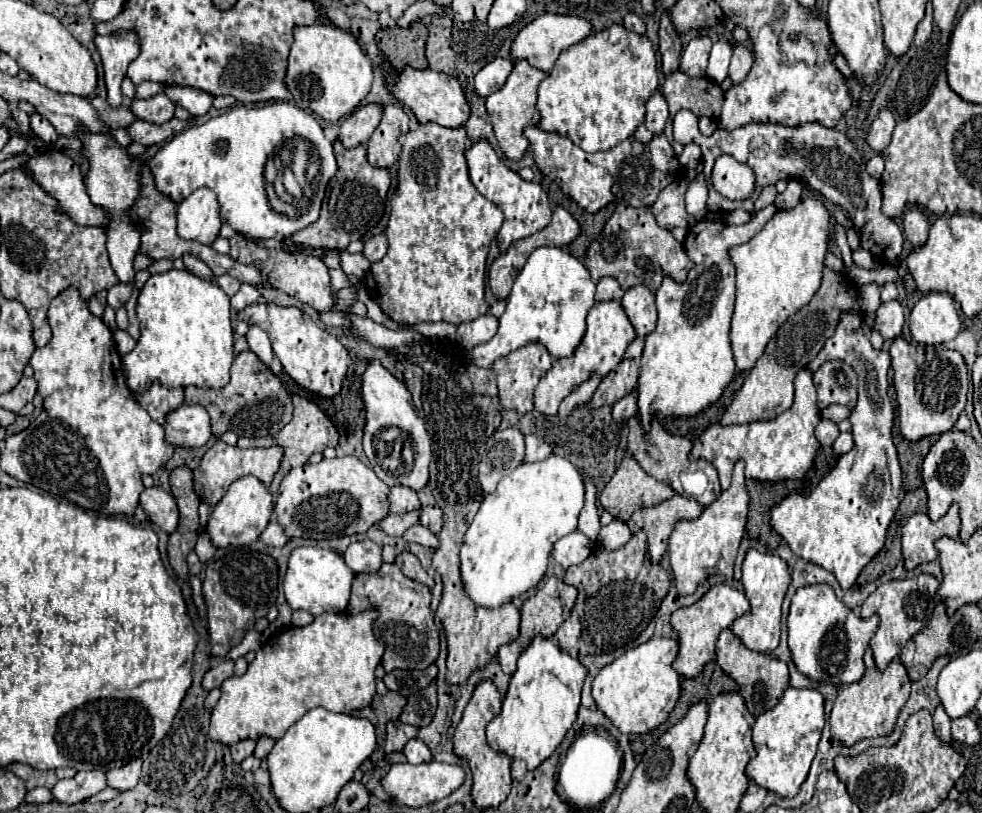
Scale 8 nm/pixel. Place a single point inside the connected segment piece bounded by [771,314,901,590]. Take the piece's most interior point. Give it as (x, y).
(841, 524)

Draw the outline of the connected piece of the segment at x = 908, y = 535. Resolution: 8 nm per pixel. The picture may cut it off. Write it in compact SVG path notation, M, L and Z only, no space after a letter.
M951 504L949 512L937 522L933 522L923 512L911 514L901 528L905 568L911 570L921 562L935 560L939 554L937 554L933 542L941 536L957 538L959 528L961 528L961 518L959 518L959 506L957 504Z

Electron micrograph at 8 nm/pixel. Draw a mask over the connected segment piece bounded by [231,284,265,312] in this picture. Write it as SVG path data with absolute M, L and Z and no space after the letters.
M241 284L239 292L231 298L231 308L233 312L239 312L241 308L245 308L247 304L253 304L253 302L265 302L263 296L259 294L259 290L251 284Z

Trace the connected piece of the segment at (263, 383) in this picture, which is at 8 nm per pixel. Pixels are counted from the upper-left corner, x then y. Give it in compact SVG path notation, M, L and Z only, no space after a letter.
M241 352L235 356L231 366L231 382L219 390L207 390L197 386L185 388L187 404L201 404L213 422L215 434L225 434L225 430L235 432L245 438L259 436L277 436L279 430L291 422L293 418L293 402L291 394L285 390L283 382L251 352Z

